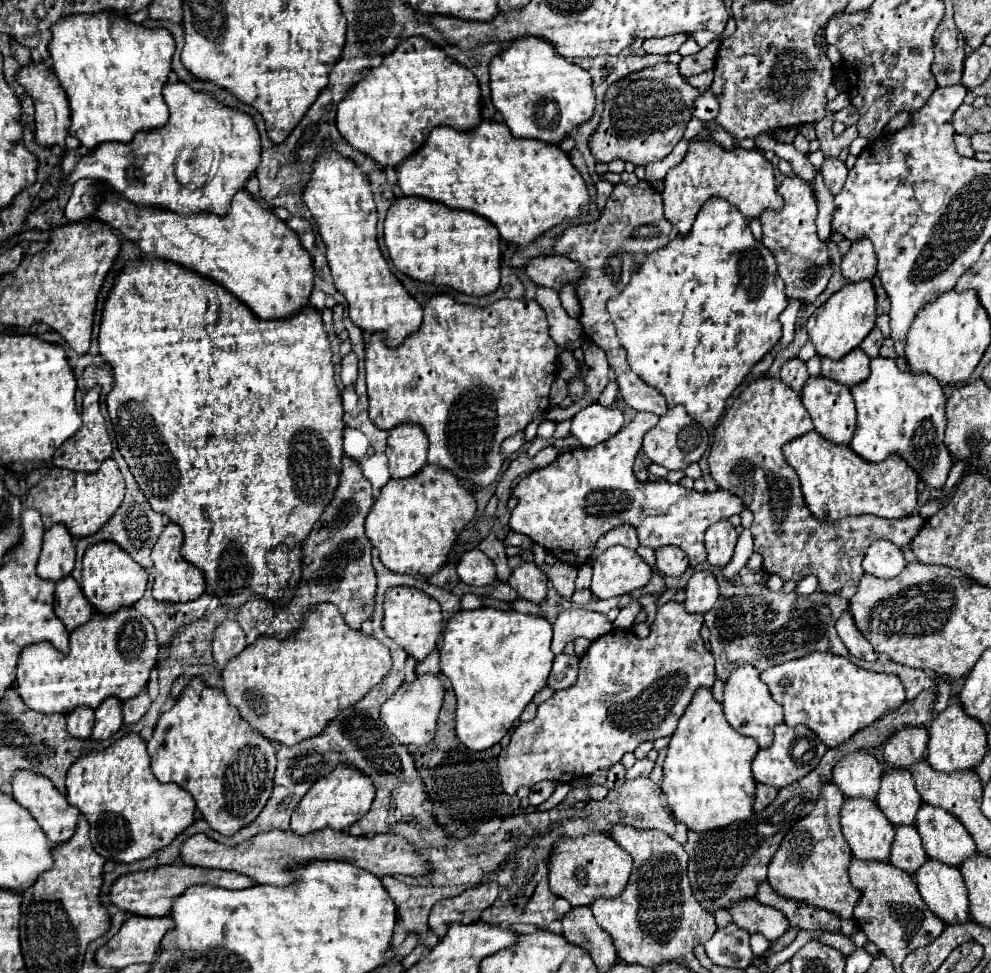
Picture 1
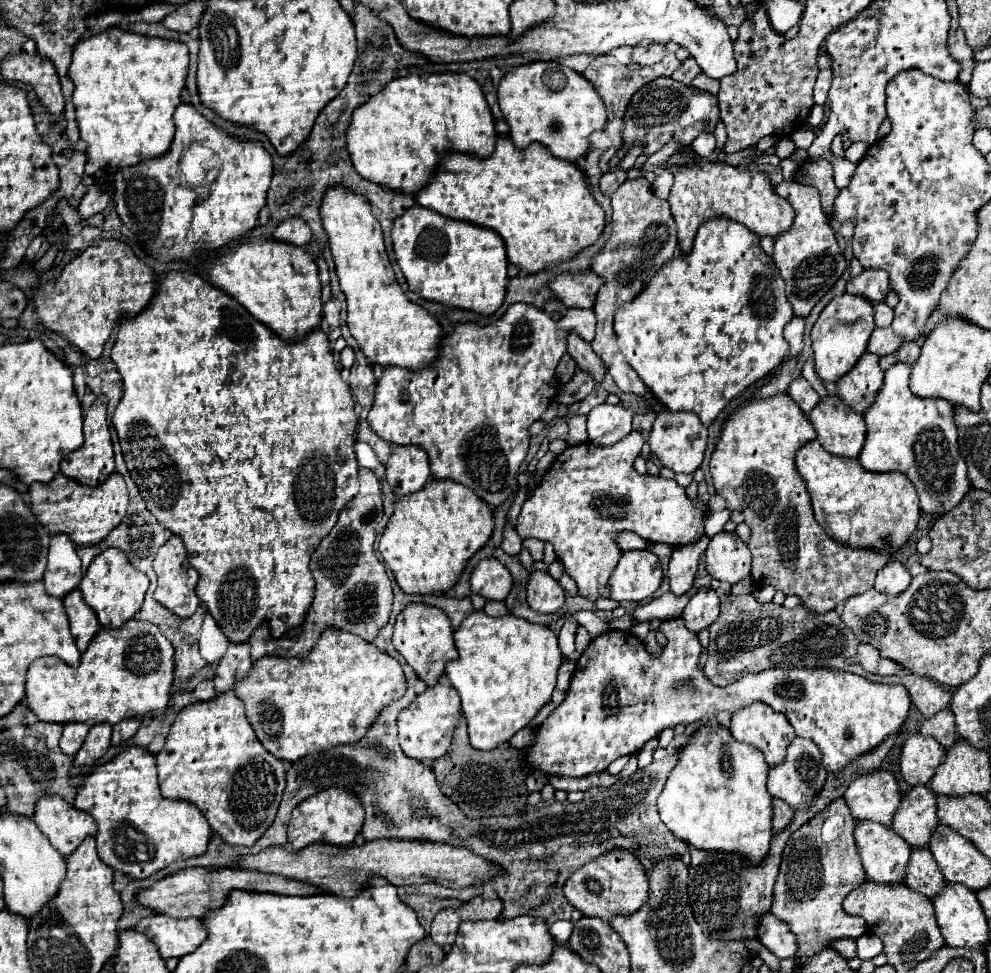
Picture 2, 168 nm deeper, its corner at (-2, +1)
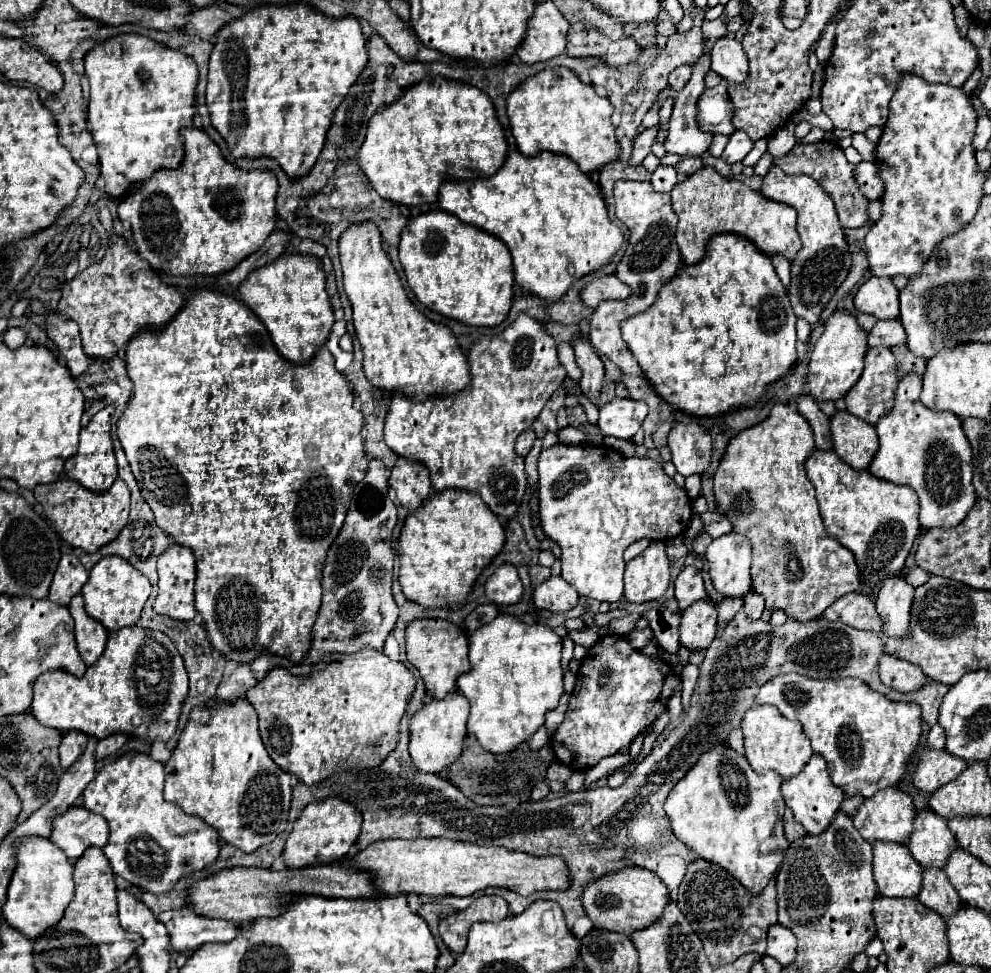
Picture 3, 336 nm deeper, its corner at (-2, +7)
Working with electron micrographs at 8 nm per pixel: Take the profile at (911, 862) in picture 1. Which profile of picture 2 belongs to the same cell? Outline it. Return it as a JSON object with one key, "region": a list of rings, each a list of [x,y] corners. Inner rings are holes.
{"region":[[[911,848],[909,864],[905,868],[905,884],[927,898],[933,898],[937,892],[941,892],[945,878],[929,848]]]}

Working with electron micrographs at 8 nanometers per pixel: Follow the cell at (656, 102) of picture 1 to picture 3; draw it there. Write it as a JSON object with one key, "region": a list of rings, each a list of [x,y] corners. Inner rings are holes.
{"region":[[[721,82],[713,90],[705,90],[697,102],[699,114],[697,122],[701,130],[711,134],[725,134],[731,136],[735,132],[733,126],[733,104],[729,102],[727,84]]]}

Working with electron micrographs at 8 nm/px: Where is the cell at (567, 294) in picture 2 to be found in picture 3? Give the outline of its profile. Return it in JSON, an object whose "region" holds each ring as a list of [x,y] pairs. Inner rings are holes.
{"region":[[[601,276],[595,282],[587,284],[581,292],[581,298],[587,306],[597,308],[605,300],[625,300],[631,294],[631,288],[623,284],[617,276]]]}

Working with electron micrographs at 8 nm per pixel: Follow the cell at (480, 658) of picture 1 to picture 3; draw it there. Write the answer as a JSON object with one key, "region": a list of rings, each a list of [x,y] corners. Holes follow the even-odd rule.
{"region":[[[499,614],[493,622],[485,624],[483,628],[479,628],[475,634],[469,636],[469,660],[471,660],[473,670],[467,672],[467,674],[461,674],[459,680],[457,680],[457,686],[459,686],[459,692],[471,704],[471,714],[469,714],[469,722],[467,722],[469,734],[473,734],[487,752],[491,752],[491,754],[507,754],[507,752],[513,752],[519,744],[527,742],[545,724],[545,714],[549,710],[555,710],[559,706],[559,698],[565,692],[563,690],[563,668],[561,668],[561,648],[563,648],[563,638],[557,636],[549,626],[545,626],[545,624],[525,624],[525,622],[521,622],[521,620],[517,620],[515,616],[509,616],[509,614]]]}

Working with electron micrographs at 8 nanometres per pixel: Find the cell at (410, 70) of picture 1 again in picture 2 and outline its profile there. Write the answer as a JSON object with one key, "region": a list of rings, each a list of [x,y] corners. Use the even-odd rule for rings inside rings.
{"region":[[[413,66],[405,68],[401,76],[395,76],[389,84],[385,84],[385,88],[361,104],[361,108],[355,108],[345,138],[353,166],[363,178],[391,190],[415,194],[417,188],[427,184],[433,168],[439,164],[437,158],[441,158],[443,152],[457,150],[485,158],[495,148],[497,132],[483,90],[471,76],[463,72],[427,72]]]}

